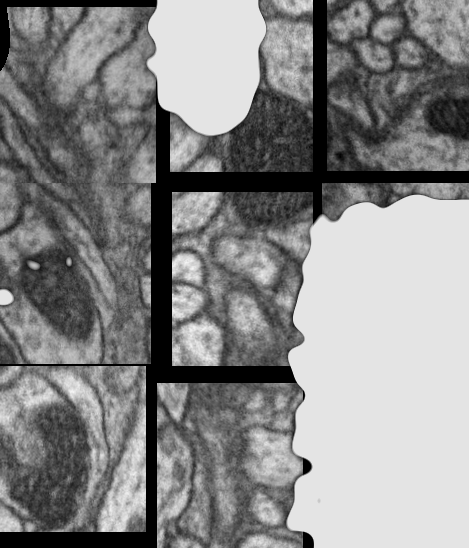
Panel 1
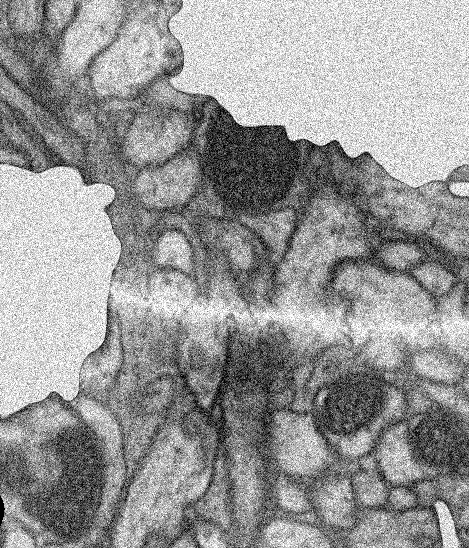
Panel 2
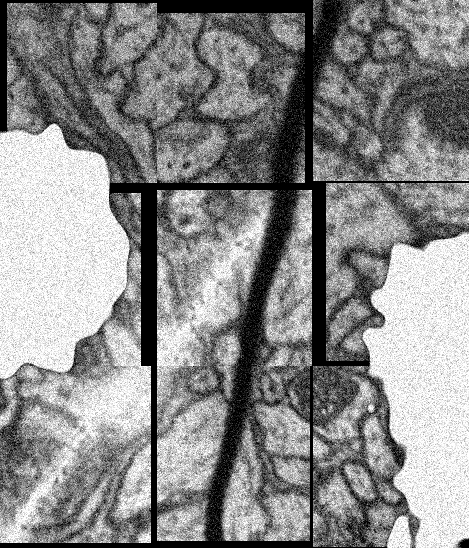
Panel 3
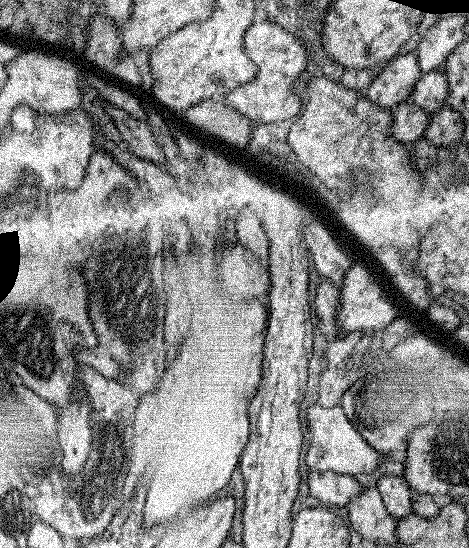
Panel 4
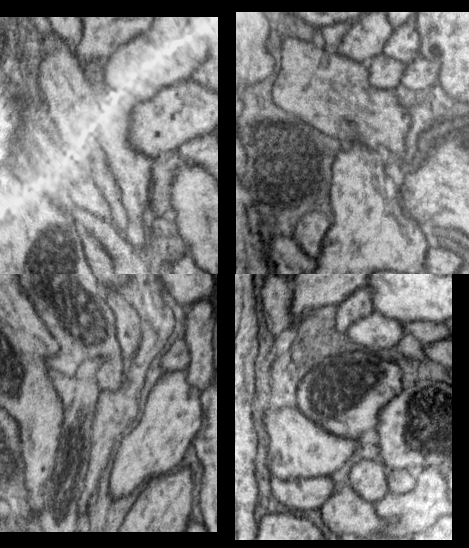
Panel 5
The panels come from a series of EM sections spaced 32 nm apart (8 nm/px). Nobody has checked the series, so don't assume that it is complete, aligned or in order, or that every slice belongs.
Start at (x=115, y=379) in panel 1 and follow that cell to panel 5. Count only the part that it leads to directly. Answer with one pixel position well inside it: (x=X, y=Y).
(x=179, y=357)

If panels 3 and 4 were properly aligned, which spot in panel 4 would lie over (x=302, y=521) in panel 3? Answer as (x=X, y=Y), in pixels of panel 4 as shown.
(x=318, y=540)

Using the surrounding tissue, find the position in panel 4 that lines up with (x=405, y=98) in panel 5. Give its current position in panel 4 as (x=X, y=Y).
(x=426, y=156)

